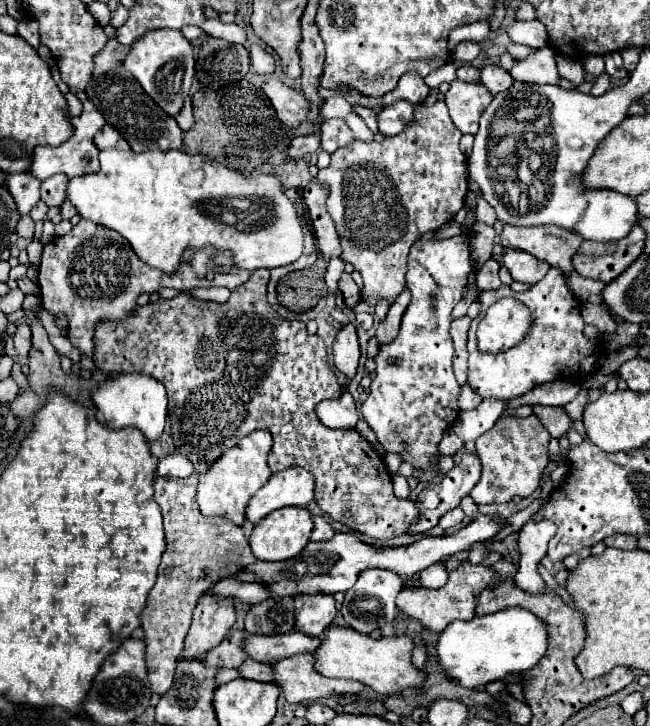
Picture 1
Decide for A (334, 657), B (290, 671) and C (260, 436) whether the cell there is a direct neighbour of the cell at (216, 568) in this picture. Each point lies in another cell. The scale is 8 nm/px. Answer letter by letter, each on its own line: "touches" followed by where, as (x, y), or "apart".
A: apart
B: apart
C: touches (209, 516)

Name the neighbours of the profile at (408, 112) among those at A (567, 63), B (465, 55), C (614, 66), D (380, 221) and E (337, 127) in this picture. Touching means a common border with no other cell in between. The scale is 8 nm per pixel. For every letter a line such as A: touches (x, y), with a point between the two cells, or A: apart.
A: apart
B: apart
C: apart
D: touches (408, 126)
E: apart

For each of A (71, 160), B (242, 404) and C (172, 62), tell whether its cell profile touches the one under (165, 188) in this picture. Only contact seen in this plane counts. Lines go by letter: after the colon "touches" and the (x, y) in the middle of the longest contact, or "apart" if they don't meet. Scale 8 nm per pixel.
A: touches (90, 173)
B: touches (259, 269)
C: apart

